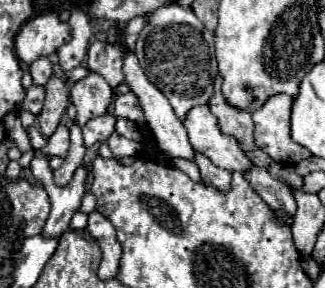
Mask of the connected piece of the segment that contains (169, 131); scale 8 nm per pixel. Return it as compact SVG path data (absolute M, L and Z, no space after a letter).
M125 51L123 53L123 75L125 75L125 83L129 85L129 89L139 97L141 101L141 107L145 111L145 117L147 117L147 123L149 123L149 129L153 131L155 139L157 139L157 145L163 153L167 153L169 157L181 157L181 159L189 159L189 161L195 161L195 151L187 139L187 131L183 127L183 123L177 119L169 99L165 99L165 95L145 77L145 71L141 71L139 63L137 63L137 57L133 51Z

